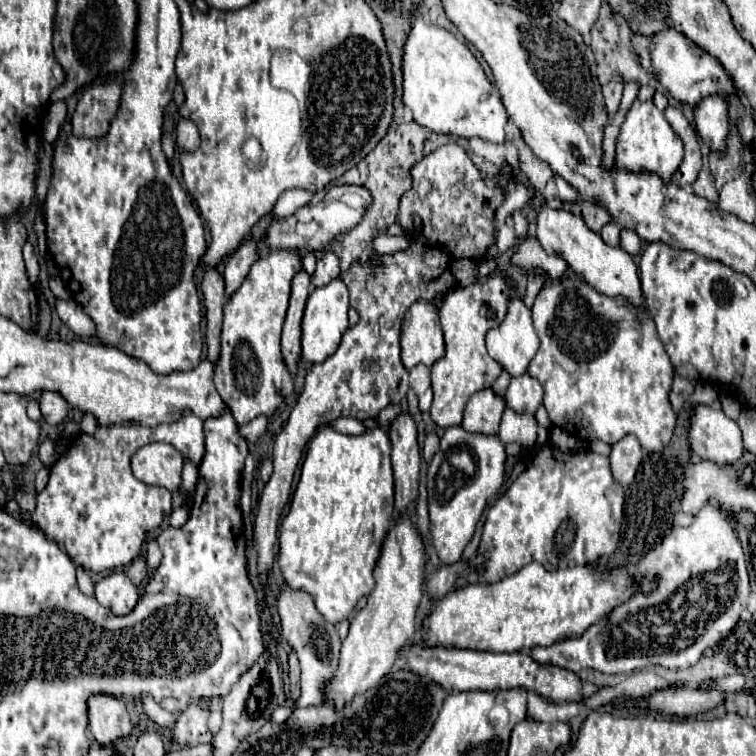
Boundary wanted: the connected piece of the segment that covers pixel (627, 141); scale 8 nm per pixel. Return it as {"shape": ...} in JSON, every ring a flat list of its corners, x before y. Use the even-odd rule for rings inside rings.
{"shape":[[634,100,622,124,618,144,616,144,616,168,620,170,646,170,656,172,664,182,670,182,672,174,678,170,684,158,684,146,672,126,666,122,664,114,654,106,652,100]]}

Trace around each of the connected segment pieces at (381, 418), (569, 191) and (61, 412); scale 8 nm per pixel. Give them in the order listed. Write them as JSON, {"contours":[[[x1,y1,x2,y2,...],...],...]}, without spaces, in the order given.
{"contours":[[[396,404,396,406,388,406,386,410,382,410,382,414,378,414,378,418,376,418,376,422,380,424,380,426,388,426,398,414,400,414,400,404]],[[554,176,554,182,556,182,556,188,558,188,560,200,574,200,576,198,576,190,562,176]],[[42,392,40,410,48,424,60,424,68,414,68,402,58,392]]]}

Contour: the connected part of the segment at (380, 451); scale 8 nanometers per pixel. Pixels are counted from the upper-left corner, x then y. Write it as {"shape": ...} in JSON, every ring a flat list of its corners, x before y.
{"shape":[[322,428,308,444,302,464,300,482,292,496,288,514,280,526,278,564,290,590,302,590,314,598,318,612,326,622,340,622,352,616,356,602,374,590,372,570,378,560,378,550,394,516,394,476,390,464,390,440,382,428,368,428,360,436,338,434,332,428]]}

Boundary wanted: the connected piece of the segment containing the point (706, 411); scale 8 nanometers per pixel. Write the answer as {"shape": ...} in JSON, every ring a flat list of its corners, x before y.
{"shape":[[696,404,692,408,688,442,694,454,716,464,732,464,744,452,738,424,720,408,706,404]]}

